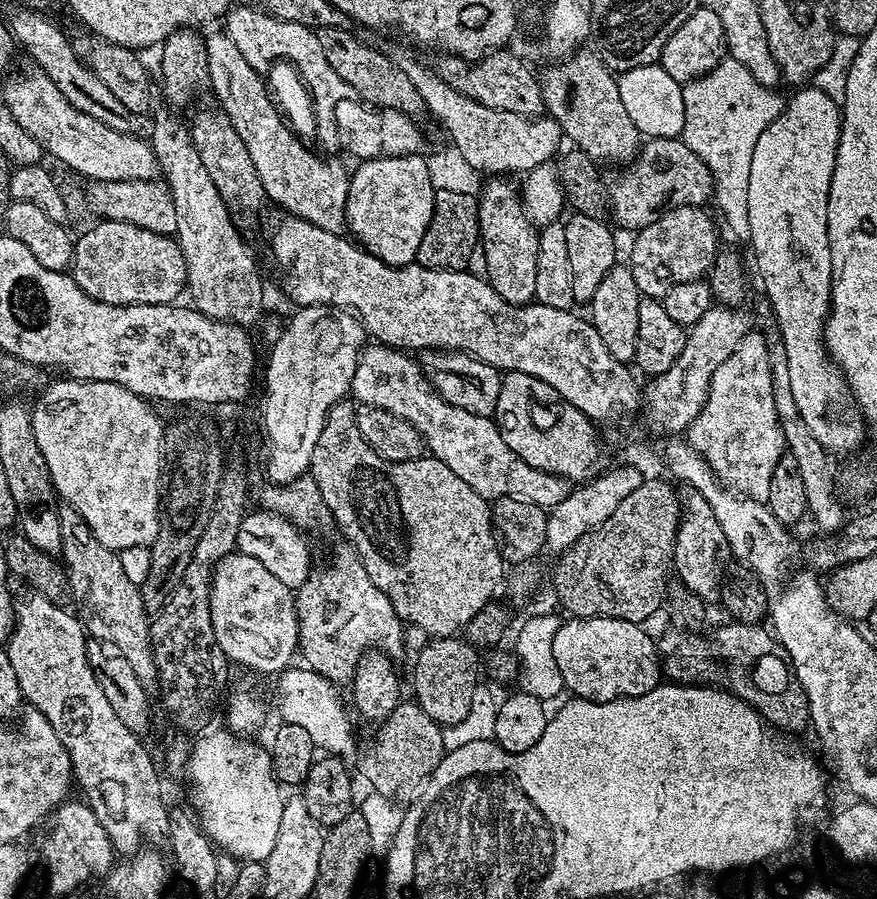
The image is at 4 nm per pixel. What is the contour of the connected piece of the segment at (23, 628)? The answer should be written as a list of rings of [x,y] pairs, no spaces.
[[[28,590],[25,591],[25,596],[19,597],[18,603],[15,605],[16,610],[16,623],[12,629],[11,637],[6,645],[6,651],[8,657],[10,658],[10,666],[14,666],[14,674],[18,678],[20,683],[20,690],[23,699],[31,706],[38,710],[46,719],[49,720],[49,724],[57,732],[63,746],[67,749],[68,754],[71,757],[72,767],[74,771],[74,776],[86,794],[84,796],[87,805],[96,814],[96,818],[106,830],[113,847],[120,848],[120,846],[134,846],[133,848],[139,847],[139,842],[142,838],[142,824],[161,824],[165,825],[168,820],[168,810],[164,808],[164,802],[162,800],[162,784],[156,770],[156,766],[147,750],[144,746],[145,741],[133,734],[132,731],[127,729],[123,725],[122,720],[118,718],[117,712],[114,710],[113,706],[110,704],[110,700],[106,698],[105,691],[102,690],[102,686],[98,682],[95,672],[92,671],[90,665],[88,665],[88,640],[85,636],[85,625],[79,620],[76,621],[74,617],[71,616],[71,611],[68,608],[60,608],[54,602],[50,602],[42,594]]]

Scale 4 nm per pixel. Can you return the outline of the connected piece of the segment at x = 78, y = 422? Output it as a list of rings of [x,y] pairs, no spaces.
[[[63,379],[53,384],[51,381],[32,408],[34,438],[42,450],[42,458],[46,458],[57,497],[81,516],[102,546],[116,553],[126,547],[149,547],[158,538],[162,519],[160,471],[164,468],[166,428],[160,425],[152,409],[155,407],[145,397],[114,382]]]

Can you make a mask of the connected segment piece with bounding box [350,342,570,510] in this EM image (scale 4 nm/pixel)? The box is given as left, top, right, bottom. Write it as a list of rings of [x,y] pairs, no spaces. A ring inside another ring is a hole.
[[[379,342],[369,343],[361,352],[360,361],[354,370],[351,399],[366,406],[381,408],[410,422],[410,426],[414,426],[414,430],[418,430],[420,437],[424,439],[425,449],[437,460],[446,462],[446,466],[450,466],[450,470],[454,470],[454,474],[458,474],[458,478],[462,478],[462,482],[466,482],[466,486],[478,490],[478,494],[482,494],[489,502],[497,500],[499,496],[514,496],[518,500],[529,500],[531,504],[549,510],[568,496],[569,481],[561,480],[558,476],[551,476],[548,472],[524,464],[522,458],[518,458],[518,454],[514,454],[514,450],[510,450],[510,446],[506,446],[495,419],[470,414],[470,410],[459,408],[443,400],[432,389],[432,383],[424,375],[421,365],[417,361],[415,364],[408,356],[411,355],[399,348],[390,348],[387,344]]]

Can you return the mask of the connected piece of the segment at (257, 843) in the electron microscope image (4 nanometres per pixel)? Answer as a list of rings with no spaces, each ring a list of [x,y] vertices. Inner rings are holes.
[[[223,731],[196,740],[191,747],[186,774],[192,778],[192,800],[200,811],[198,820],[217,849],[240,862],[263,862],[274,850],[278,826],[282,826],[286,792],[276,777],[267,747],[259,748],[252,741],[255,739]]]

